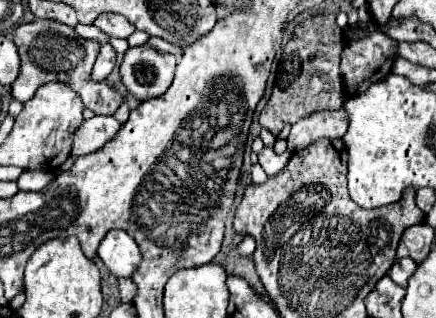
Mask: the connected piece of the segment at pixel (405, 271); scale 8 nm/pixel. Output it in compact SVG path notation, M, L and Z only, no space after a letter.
M402 258L402 260L396 260L396 262L394 262L394 266L390 268L388 276L390 276L398 286L406 286L416 268L418 268L418 264L416 264L412 258Z

